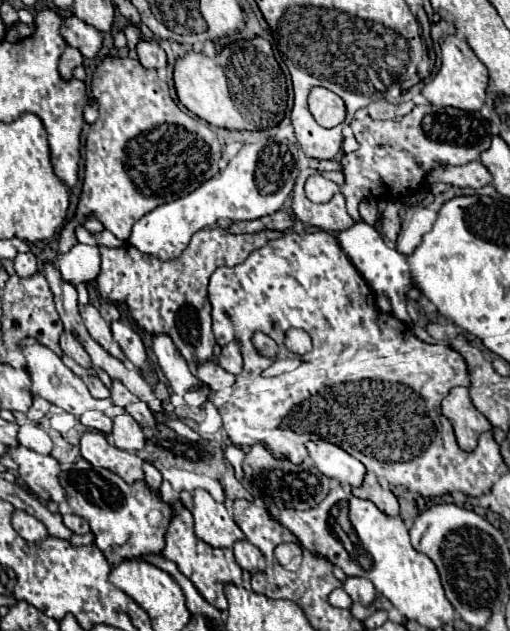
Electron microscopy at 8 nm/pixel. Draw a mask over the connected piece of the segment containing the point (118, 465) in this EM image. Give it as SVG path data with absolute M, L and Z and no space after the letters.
M86 431L80 439L80 453L82 457L92 463L94 467L104 467L120 475L126 483L134 483L138 479L144 479L142 471L142 459L134 453L122 451L114 445L110 445L100 431Z

